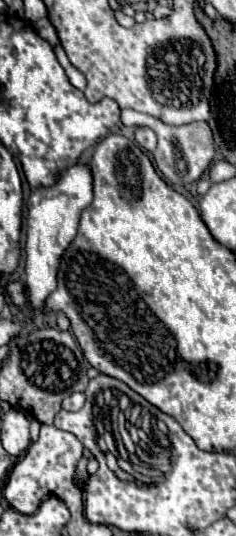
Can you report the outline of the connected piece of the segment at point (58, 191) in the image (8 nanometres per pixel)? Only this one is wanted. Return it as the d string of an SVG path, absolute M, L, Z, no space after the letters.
M75 164L59 174L55 186L35 188L27 202L27 244L25 244L25 290L31 310L41 310L47 296L57 288L57 270L63 252L77 236L77 224L85 206L93 200L93 180L87 166Z

